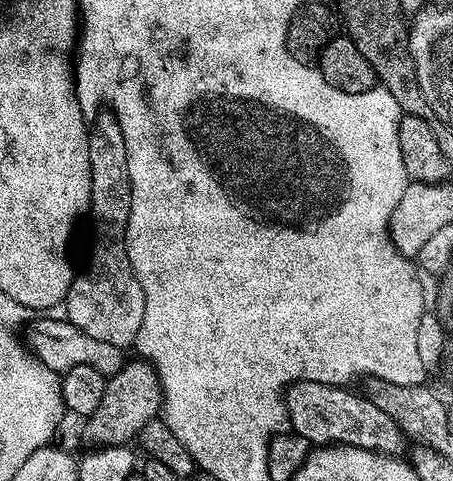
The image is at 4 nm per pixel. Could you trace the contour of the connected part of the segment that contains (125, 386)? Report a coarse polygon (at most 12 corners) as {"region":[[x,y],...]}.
{"region":[[128,361],[84,421],[92,447],[130,443],[165,403],[157,372]]}

